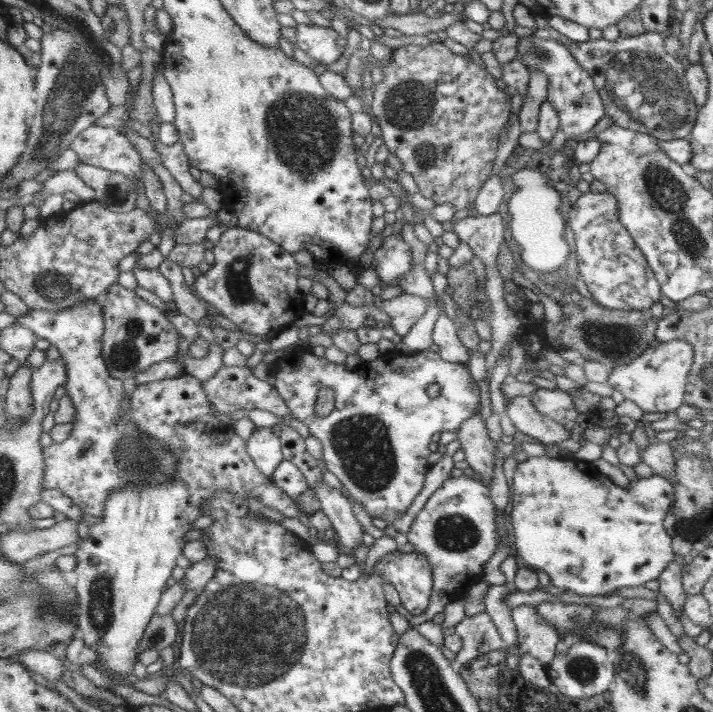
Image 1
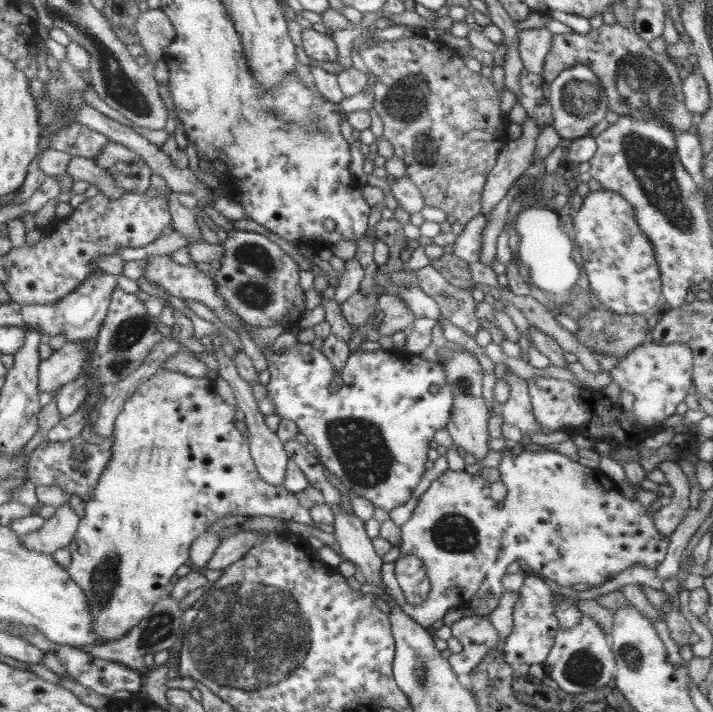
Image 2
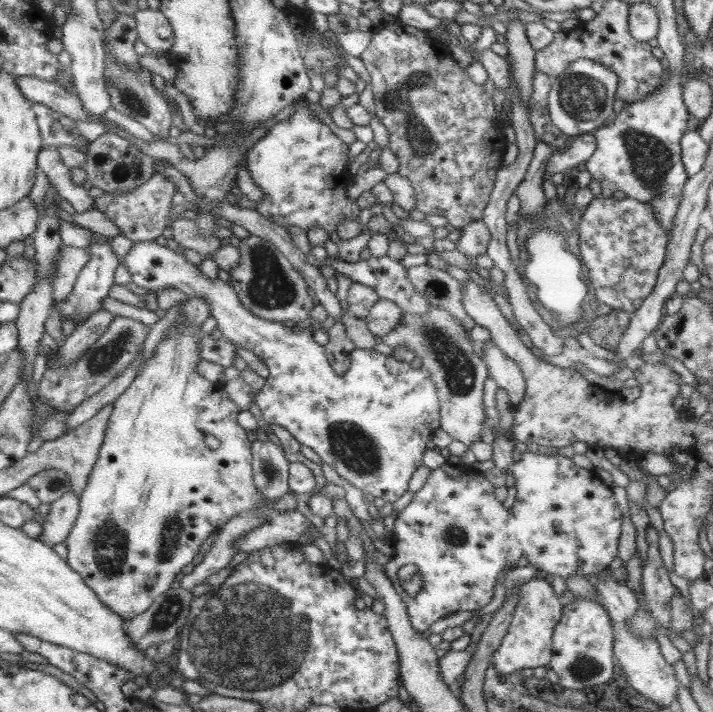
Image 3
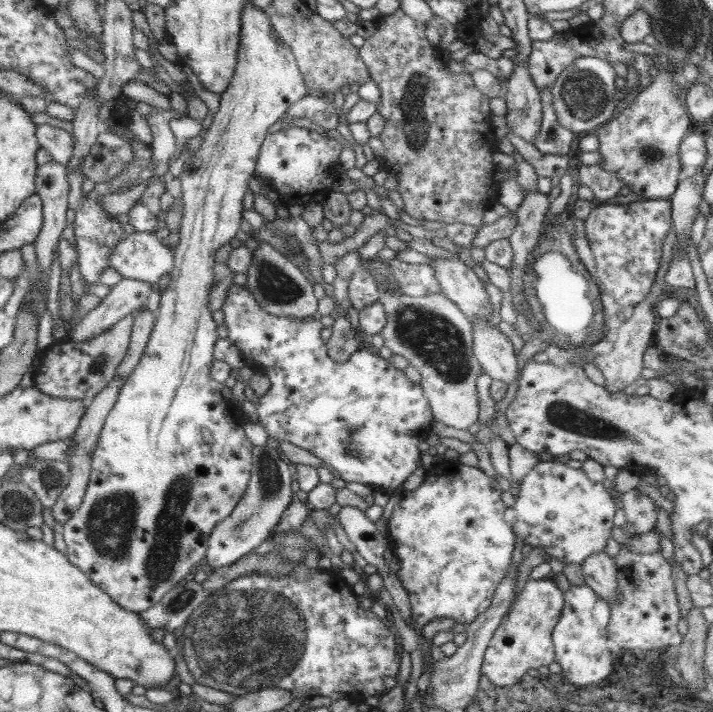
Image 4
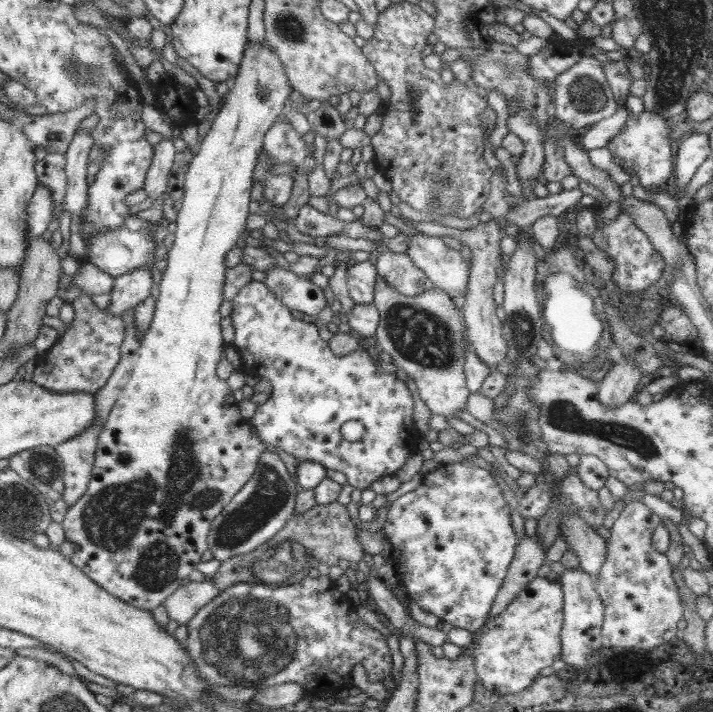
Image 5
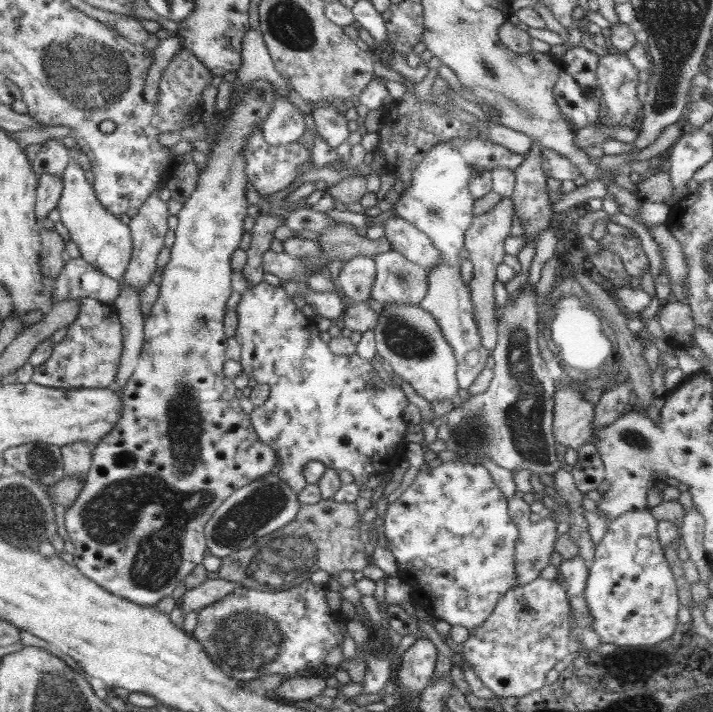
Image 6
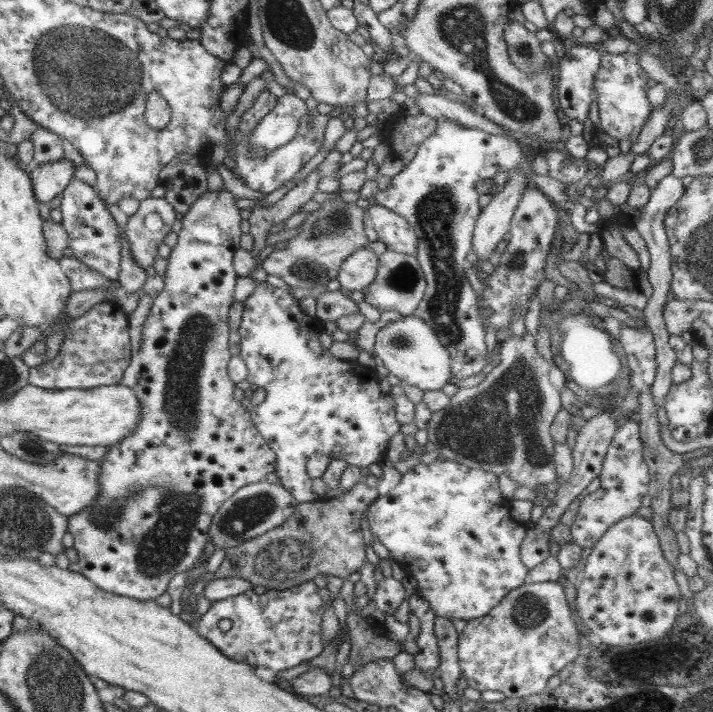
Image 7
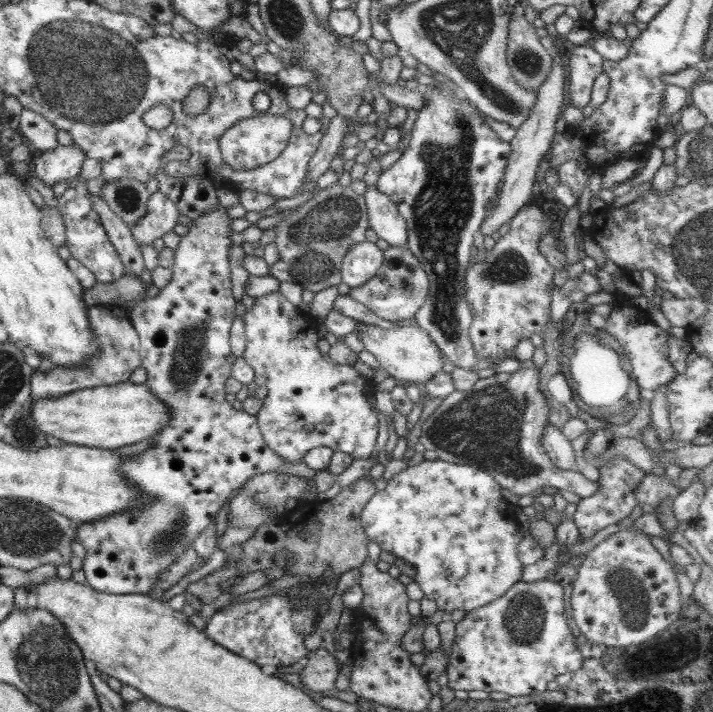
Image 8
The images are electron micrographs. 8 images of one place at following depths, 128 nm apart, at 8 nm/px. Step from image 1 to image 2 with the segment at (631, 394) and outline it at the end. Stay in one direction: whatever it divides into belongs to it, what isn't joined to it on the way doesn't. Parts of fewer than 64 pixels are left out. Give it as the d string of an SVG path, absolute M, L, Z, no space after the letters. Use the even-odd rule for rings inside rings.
M644 342L631 350L618 365L610 370L611 382L621 390L634 394L632 411L626 411L617 403L607 406L602 391L590 387L576 387L574 383L552 377L528 379L532 412L541 424L541 432L549 434L561 430L572 434L585 434L596 440L614 440L626 433L632 436L625 444L637 445L645 437L664 430L664 420L676 412L676 406L684 402L693 388L693 354L690 347L681 342L659 345Z

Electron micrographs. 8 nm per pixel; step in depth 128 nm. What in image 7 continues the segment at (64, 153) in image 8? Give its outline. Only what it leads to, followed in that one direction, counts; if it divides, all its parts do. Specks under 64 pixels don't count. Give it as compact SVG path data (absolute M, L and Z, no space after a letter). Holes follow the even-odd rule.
M64 156L56 162L34 164L34 169L29 175L37 202L48 204L59 196L74 177L75 171L75 164Z

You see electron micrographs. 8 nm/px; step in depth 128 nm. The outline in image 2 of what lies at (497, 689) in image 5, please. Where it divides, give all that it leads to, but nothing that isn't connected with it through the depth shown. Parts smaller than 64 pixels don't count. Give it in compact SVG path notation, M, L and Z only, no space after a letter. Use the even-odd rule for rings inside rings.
M524 575L524 582L519 590L518 600L513 608L512 632L505 637L504 660L512 667L526 668L531 664L543 664L548 658L556 633L559 631L558 619L552 605L553 592L542 577Z

